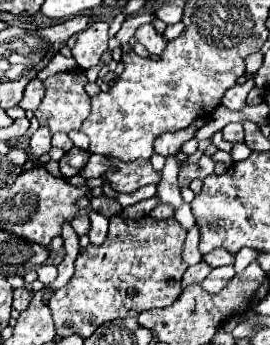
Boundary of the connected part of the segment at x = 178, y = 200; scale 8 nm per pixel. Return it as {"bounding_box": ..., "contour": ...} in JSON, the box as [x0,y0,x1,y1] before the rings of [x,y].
{"bounding_box":[158,155,184,209],"contour":[[[174,155],[166,157],[166,165],[162,169],[162,181],[158,183],[158,197],[162,203],[172,205],[174,209],[178,209],[184,201],[178,189],[178,173],[180,173],[180,163]]]}

